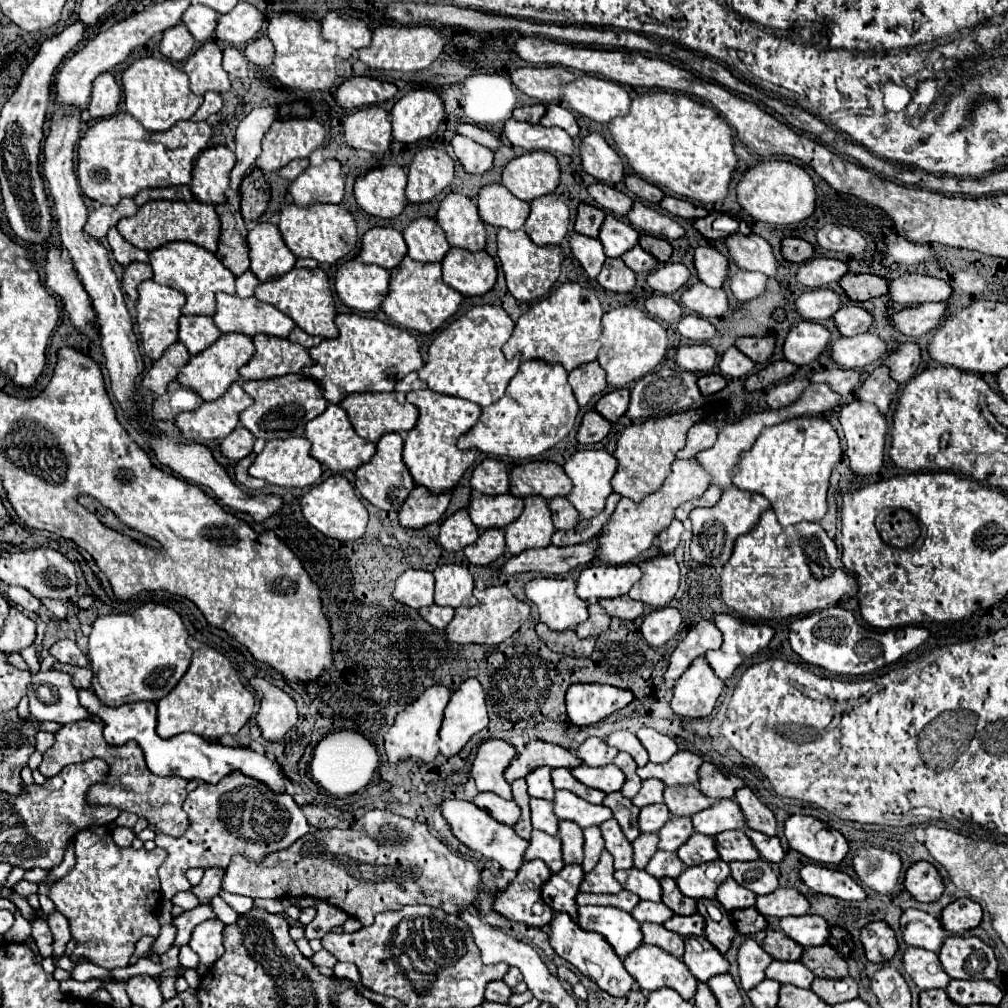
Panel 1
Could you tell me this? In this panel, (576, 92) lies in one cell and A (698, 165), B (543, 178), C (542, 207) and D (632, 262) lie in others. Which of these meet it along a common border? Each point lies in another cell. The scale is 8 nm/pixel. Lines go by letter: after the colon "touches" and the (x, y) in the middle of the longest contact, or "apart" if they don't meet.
A: touches (620, 115)
B: apart
C: apart
D: apart

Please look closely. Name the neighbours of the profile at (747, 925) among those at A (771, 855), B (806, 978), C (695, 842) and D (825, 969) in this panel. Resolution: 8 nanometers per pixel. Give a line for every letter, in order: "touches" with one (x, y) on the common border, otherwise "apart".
A: apart
B: apart
C: apart
D: apart

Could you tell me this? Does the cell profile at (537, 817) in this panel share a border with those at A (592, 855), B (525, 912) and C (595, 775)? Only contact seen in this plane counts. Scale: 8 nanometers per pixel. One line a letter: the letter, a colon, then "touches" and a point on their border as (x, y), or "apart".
A: apart
B: apart
C: apart

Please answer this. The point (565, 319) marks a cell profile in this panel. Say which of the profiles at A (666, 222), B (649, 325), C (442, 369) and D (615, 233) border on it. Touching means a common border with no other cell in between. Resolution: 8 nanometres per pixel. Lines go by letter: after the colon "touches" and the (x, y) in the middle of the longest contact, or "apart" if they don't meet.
A: apart
B: touches (600, 335)
C: touches (505, 342)
D: apart

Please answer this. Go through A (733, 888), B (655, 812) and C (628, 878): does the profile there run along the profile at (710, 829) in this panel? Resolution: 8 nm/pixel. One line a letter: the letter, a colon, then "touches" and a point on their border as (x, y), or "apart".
A: apart
B: apart
C: apart

